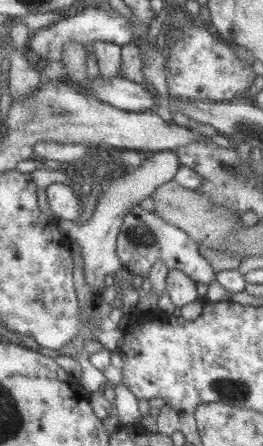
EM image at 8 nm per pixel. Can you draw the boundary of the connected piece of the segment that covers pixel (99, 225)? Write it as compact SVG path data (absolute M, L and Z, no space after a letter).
M173 150L149 153L147 158L141 162L141 166L125 168L122 176L117 173L108 186L103 186L96 210L87 222L77 226L72 221L62 219L57 221L56 226L59 226L59 230L81 248L85 280L95 295L105 282L105 276L117 272L125 265L118 255L118 237L126 218L133 212L137 204L152 197L161 185L174 179L180 166Z

